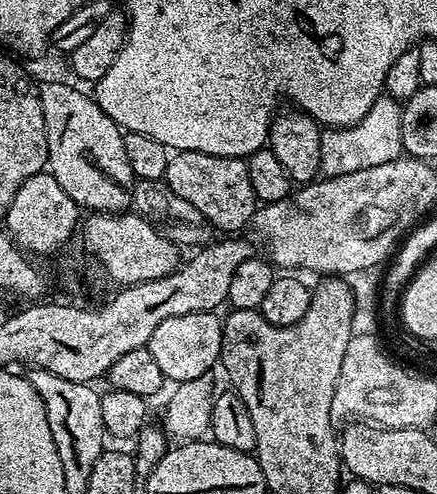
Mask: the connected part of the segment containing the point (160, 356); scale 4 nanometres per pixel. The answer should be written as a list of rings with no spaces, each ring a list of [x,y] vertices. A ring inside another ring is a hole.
[[[203,310],[190,312],[186,316],[170,316],[154,328],[154,336],[148,341],[150,356],[162,368],[169,383],[194,382],[205,377],[204,373],[212,365],[219,363],[224,348],[224,328],[221,319],[215,313]]]

